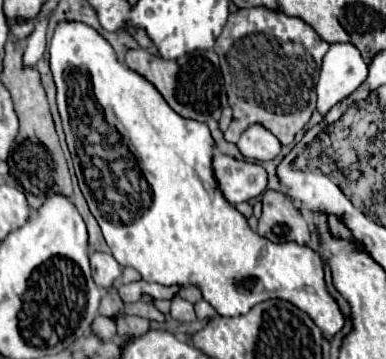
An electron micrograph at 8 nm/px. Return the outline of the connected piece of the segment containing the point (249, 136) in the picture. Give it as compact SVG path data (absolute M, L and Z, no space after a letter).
M250 124L250 128L242 132L236 146L244 158L258 160L258 162L276 158L282 148L278 138L270 130L262 128L262 124Z

